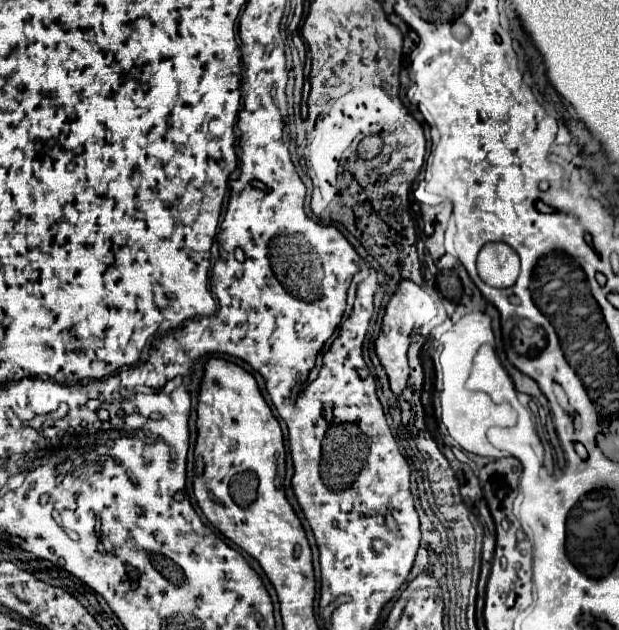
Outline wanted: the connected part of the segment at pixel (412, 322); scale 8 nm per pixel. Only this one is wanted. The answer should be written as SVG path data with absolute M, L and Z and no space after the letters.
M400 281L398 283L398 289L394 291L390 303L386 305L386 313L384 313L384 319L382 319L382 331L376 339L376 355L382 363L382 367L386 369L388 373L388 379L390 379L390 387L394 391L394 395L400 395L406 387L406 381L408 381L408 359L406 359L406 349L410 345L410 337L430 319L434 319L438 313L436 309L436 303L434 299L424 291L420 289L416 283L412 281Z

